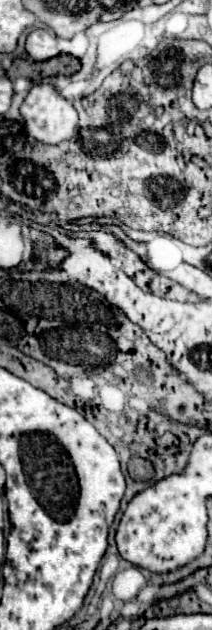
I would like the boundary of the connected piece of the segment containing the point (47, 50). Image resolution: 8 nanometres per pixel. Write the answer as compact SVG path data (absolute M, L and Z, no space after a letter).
M34 29L25 42L25 50L29 58L34 61L46 61L48 57L60 55L56 39L58 37L50 29Z

